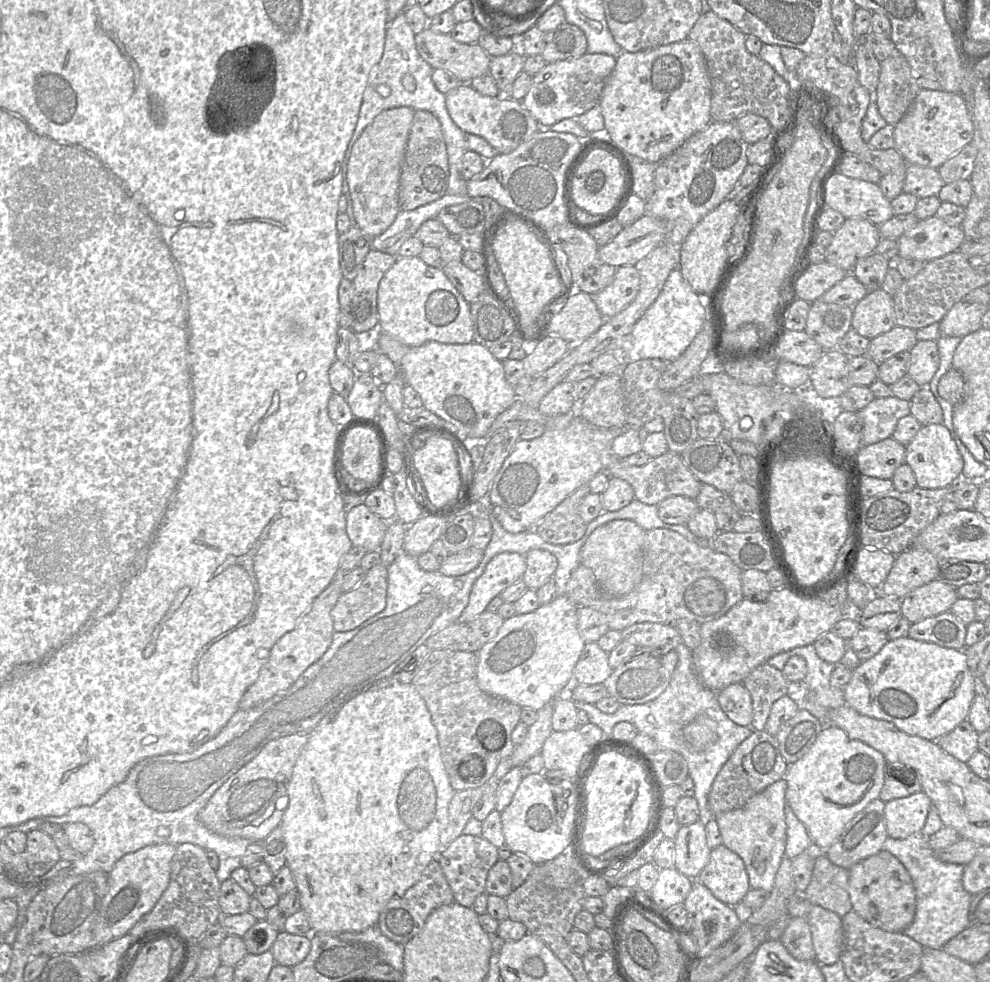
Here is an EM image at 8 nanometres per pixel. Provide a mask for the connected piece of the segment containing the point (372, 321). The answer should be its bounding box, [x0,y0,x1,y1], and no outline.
[348,249,397,333]

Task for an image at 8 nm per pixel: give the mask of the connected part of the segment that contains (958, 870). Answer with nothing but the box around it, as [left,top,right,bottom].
[882,831,973,949]

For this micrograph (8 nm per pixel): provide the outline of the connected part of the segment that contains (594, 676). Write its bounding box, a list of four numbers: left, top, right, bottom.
[573,642,611,684]

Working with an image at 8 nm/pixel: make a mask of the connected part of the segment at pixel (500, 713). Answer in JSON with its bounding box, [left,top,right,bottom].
[411,649,521,791]

